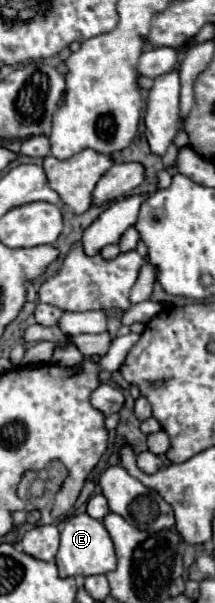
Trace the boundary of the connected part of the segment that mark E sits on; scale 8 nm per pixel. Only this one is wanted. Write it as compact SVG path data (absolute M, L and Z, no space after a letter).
M74 514L68 520L64 520L60 528L60 548L56 554L56 566L62 578L68 578L68 576L86 578L94 574L112 572L116 568L116 554L104 524L100 520L90 518L88 514Z

